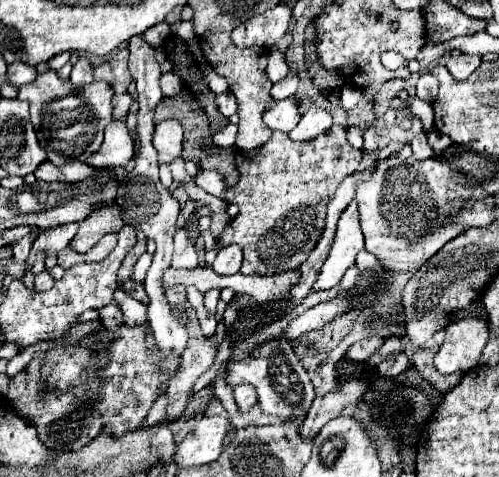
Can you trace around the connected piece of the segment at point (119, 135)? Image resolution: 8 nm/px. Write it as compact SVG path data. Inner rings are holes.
M113 121L105 127L105 139L99 151L87 159L95 169L99 167L125 167L133 159L133 139L127 131L125 121Z

